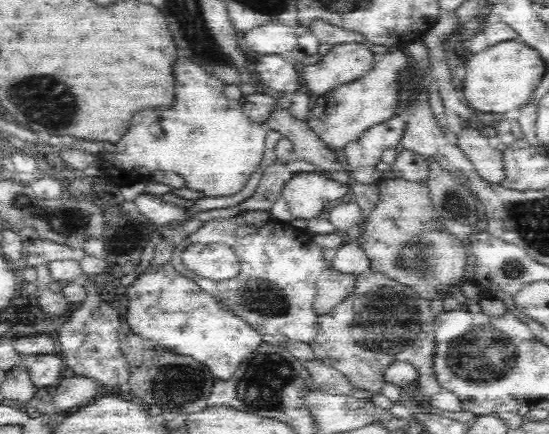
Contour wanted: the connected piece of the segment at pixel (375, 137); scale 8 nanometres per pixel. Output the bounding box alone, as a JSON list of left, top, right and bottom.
[344,114,404,170]

